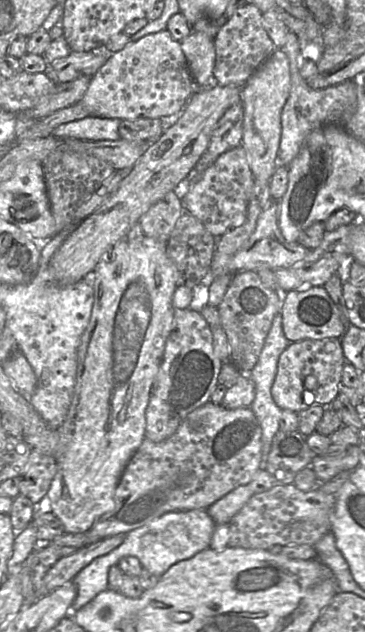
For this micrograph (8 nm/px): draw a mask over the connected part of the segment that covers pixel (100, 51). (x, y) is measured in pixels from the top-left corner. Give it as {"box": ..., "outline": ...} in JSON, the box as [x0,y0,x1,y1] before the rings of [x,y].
{"box":[46,46,111,83],"outline":[[[100,46],[90,52],[72,52],[58,61],[49,63],[46,73],[55,83],[69,82],[80,76],[92,77],[111,56],[104,50],[104,46]]]}

